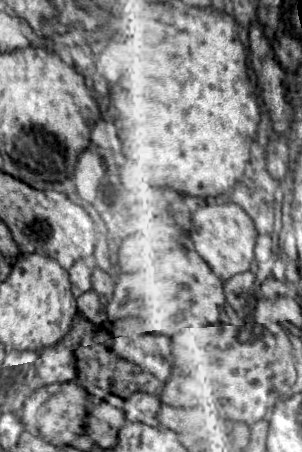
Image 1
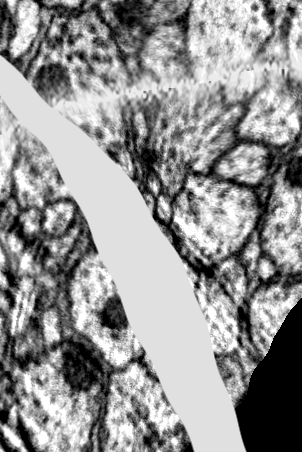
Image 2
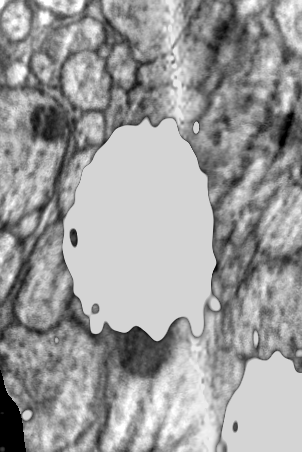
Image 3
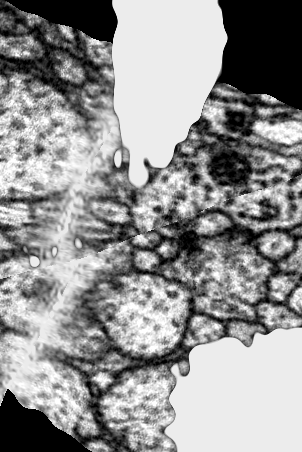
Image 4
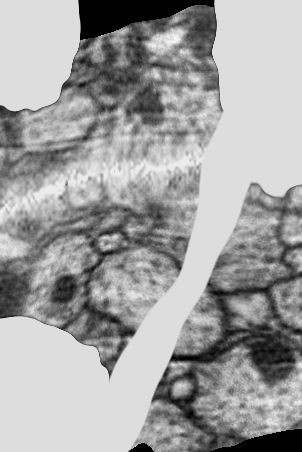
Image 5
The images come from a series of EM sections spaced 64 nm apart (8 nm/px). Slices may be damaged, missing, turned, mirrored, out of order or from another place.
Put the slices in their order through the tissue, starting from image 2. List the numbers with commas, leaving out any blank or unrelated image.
2, 4, 3, 5, 1

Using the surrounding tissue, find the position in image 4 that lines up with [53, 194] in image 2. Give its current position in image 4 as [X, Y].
[130, 202]

